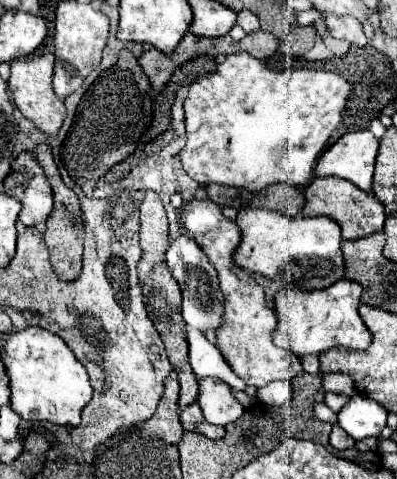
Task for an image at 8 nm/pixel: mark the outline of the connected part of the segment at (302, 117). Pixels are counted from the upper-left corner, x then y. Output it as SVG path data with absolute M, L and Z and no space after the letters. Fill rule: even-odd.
M247 52L225 56L217 70L191 84L185 100L185 146L179 152L183 170L207 186L211 182L259 192L269 184L283 182L305 188L313 180L313 166L325 150L331 134L339 128L351 86L345 78L315 68L275 72Z

